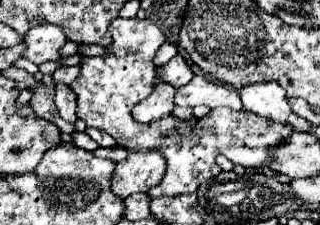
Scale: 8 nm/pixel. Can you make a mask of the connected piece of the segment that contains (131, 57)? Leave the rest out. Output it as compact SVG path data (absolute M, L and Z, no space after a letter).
M115 19L109 25L109 31L113 33L109 55L83 57L81 73L71 83L71 89L77 93L77 113L87 123L87 127L105 131L115 141L125 139L125 149L129 153L157 151L165 157L166 173L161 182L148 191L151 197L195 193L201 183L220 173L221 169L216 163L219 153L223 153L235 165L257 169L269 163L279 143L283 143L283 139L293 133L293 127L287 123L275 123L273 119L265 119L249 111L233 111L225 107L209 111L209 115L203 119L191 117L185 121L169 113L153 123L137 123L131 111L133 105L145 99L147 71L145 67L137 69L137 55L157 55L157 49L165 43L165 35L149 19Z

